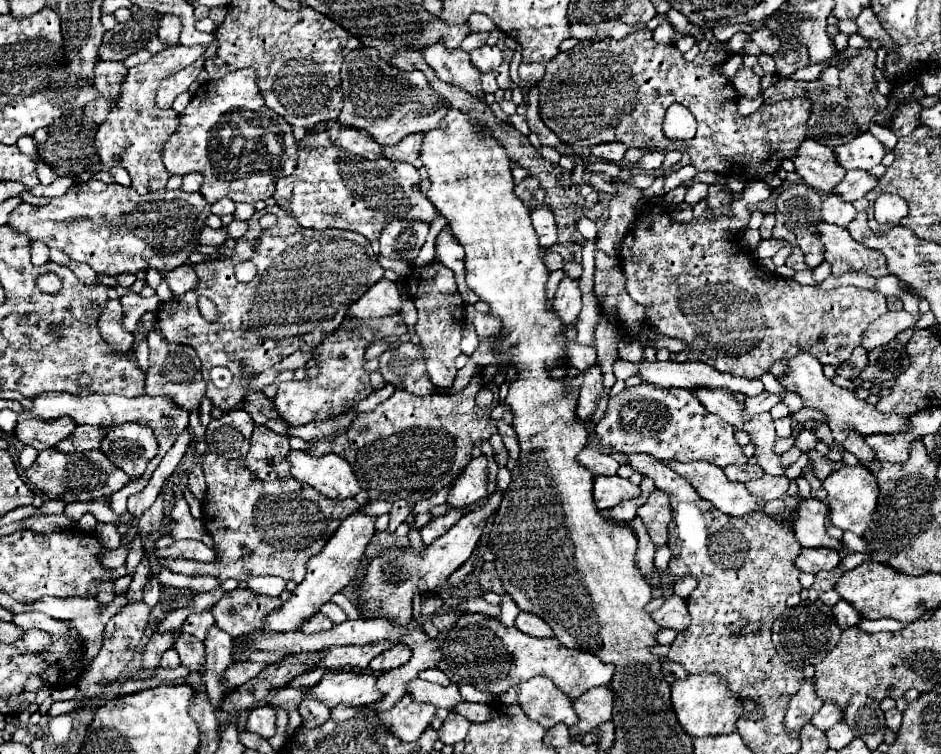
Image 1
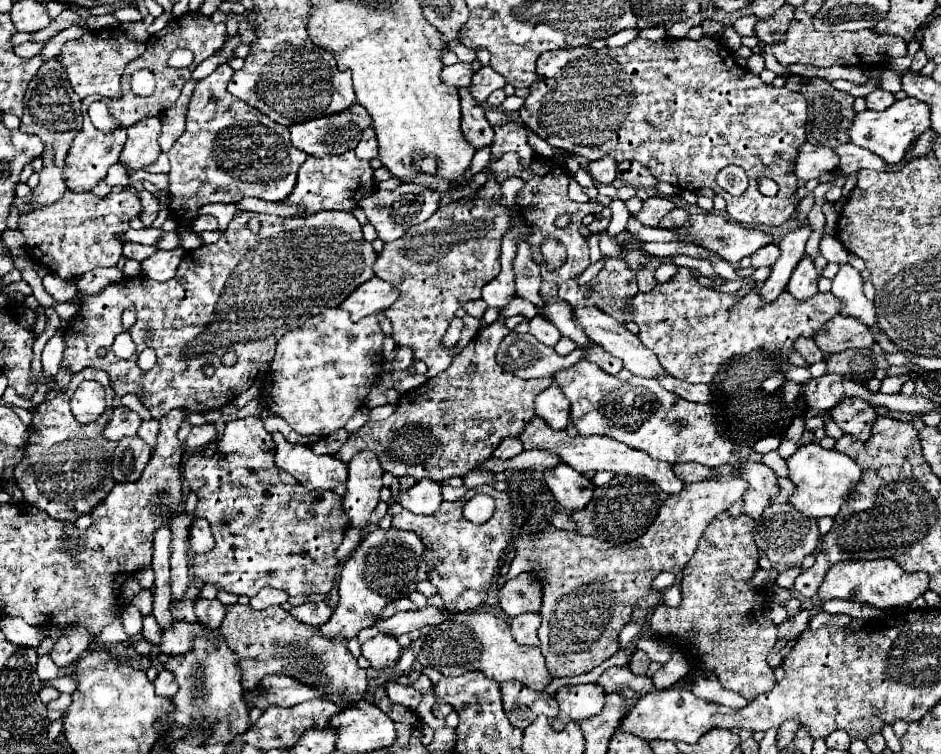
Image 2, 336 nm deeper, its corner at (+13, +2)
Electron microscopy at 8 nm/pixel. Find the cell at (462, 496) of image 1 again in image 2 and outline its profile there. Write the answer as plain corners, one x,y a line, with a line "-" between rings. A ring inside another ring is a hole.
423,479
415,483
407,491
399,491
395,495
395,501
403,505
403,509
415,513
415,515
431,515
441,505
441,485
431,479

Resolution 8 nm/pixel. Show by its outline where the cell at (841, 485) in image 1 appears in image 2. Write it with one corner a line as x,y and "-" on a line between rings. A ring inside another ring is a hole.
819,443
801,445
789,459
789,479
795,483
795,493
789,497
789,501
799,509
801,513
807,513
815,519
819,517
835,517
845,503
849,491
857,485
861,479
859,465
839,451
827,451

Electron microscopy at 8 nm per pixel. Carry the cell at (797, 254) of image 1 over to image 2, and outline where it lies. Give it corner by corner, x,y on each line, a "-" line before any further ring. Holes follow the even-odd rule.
765,245
765,247
761,247
761,249
757,249
753,255
751,255
751,263
753,263
753,267
757,269
757,267
771,267
775,261
777,261
777,257
779,257
779,247
777,245

